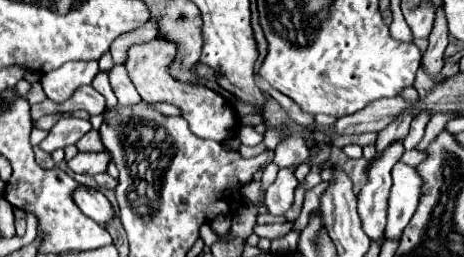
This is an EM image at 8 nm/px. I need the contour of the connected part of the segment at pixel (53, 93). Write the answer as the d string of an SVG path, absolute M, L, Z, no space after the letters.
M95 61L65 63L61 69L45 73L41 77L41 85L49 99L61 103L69 99L77 87L89 85L93 77L95 77Z

